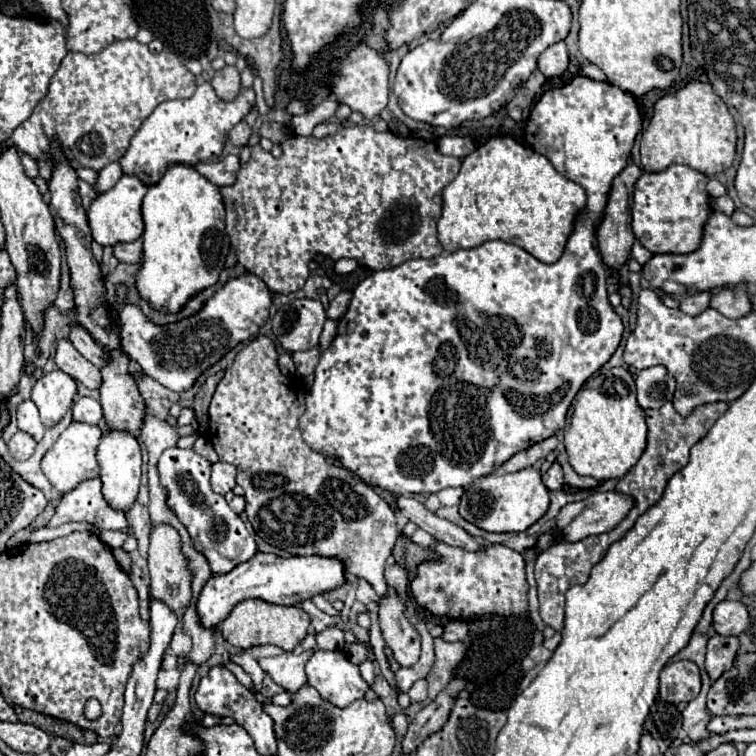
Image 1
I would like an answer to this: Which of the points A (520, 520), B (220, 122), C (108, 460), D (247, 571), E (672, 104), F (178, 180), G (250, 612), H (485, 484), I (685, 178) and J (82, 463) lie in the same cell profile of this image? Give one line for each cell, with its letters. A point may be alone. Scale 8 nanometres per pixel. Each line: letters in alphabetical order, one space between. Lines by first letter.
A H
B
C
D
E
F
G
I
J

